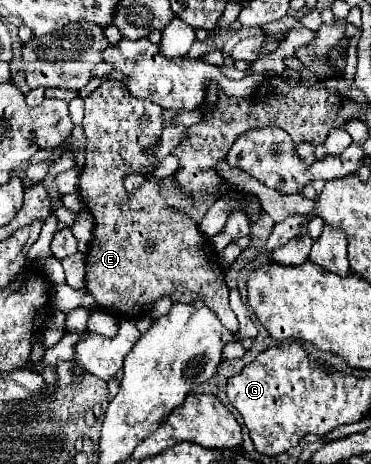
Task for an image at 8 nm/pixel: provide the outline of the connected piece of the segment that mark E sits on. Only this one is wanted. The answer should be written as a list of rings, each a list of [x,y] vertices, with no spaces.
[[[108,80],[98,90],[94,90],[90,96],[86,96],[84,100],[86,104],[86,112],[84,112],[84,120],[82,120],[82,130],[84,130],[84,136],[86,136],[86,152],[84,152],[84,158],[86,158],[86,166],[82,170],[82,176],[80,176],[80,196],[86,204],[86,208],[90,210],[90,214],[94,216],[94,238],[90,242],[90,252],[86,256],[86,290],[96,298],[96,304],[98,308],[104,308],[104,310],[110,310],[110,312],[118,312],[118,314],[124,314],[124,318],[138,318],[140,314],[146,312],[146,306],[150,306],[150,302],[162,298],[162,296],[170,296],[174,302],[194,302],[194,298],[206,298],[206,302],[210,302],[210,306],[214,306],[214,310],[218,310],[218,318],[222,318],[222,324],[228,328],[228,330],[238,330],[238,320],[232,312],[232,308],[228,306],[228,284],[224,280],[224,270],[220,266],[220,260],[218,256],[214,254],[214,246],[206,244],[208,240],[204,238],[204,234],[198,230],[198,226],[188,218],[188,216],[182,216],[180,212],[172,212],[170,208],[164,206],[164,198],[162,198],[162,182],[160,180],[154,180],[154,178],[148,178],[148,182],[138,188],[134,194],[126,194],[124,190],[124,176],[126,174],[132,174],[132,172],[144,172],[148,176],[148,168],[150,164],[158,162],[154,158],[146,158],[144,156],[144,148],[148,146],[154,146],[162,134],[162,108],[150,100],[140,100],[140,98],[134,98],[130,96],[128,88],[123,81]]]

